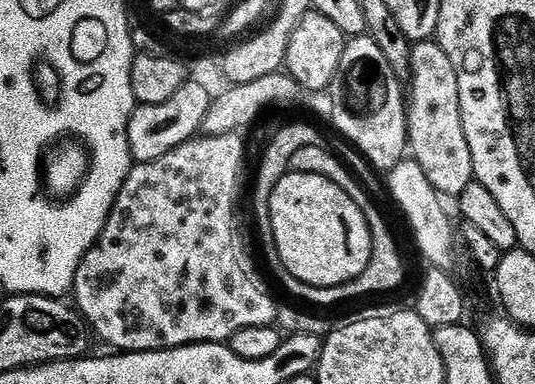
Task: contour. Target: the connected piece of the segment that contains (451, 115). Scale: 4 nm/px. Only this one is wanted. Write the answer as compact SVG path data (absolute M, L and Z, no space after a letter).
M434 39L420 40L411 50L407 143L410 155L425 170L425 178L429 178L440 197L458 198L475 180L473 154L469 154L469 138L465 138L465 126L461 122L457 70L449 62L449 54Z

